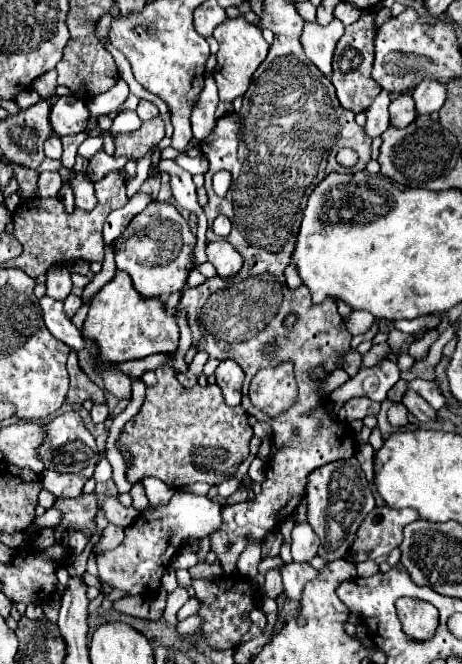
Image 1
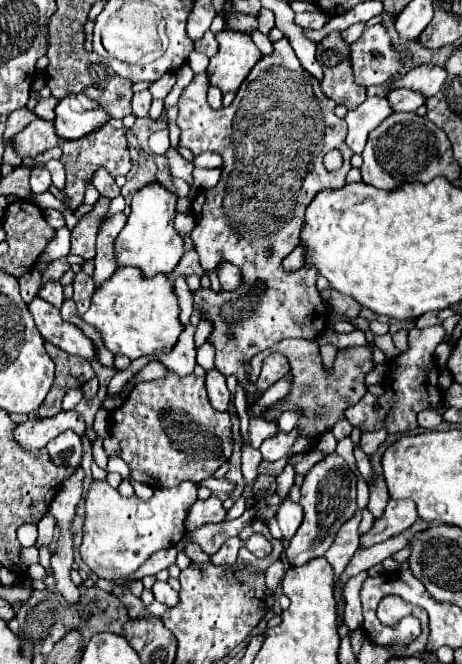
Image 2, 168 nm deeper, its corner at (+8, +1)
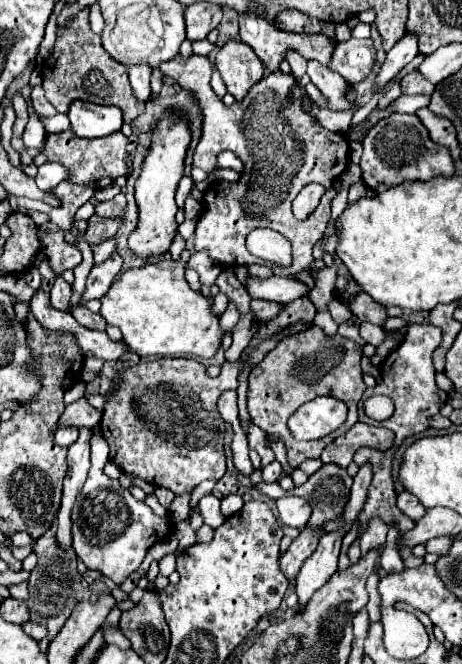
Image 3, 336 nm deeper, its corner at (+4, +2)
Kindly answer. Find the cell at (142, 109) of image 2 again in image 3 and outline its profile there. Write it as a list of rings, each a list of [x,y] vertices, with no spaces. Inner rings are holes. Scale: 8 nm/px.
[[[132,66],[130,68],[130,84],[132,92],[140,102],[148,102],[152,90],[150,90],[150,74],[152,70],[148,66]]]

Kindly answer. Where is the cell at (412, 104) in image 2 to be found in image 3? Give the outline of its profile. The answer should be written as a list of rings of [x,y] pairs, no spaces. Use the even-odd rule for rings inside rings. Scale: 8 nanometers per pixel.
[[[416,70],[416,72],[408,74],[406,78],[402,78],[400,88],[402,88],[402,94],[406,94],[406,96],[414,96],[414,94],[430,96],[434,90],[434,84],[426,82],[426,78],[422,74],[418,74],[418,70]]]

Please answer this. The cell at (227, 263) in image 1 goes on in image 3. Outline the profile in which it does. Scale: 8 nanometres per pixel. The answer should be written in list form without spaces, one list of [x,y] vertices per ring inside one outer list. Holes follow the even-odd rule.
[[[250,276],[246,280],[246,290],[250,298],[258,300],[274,300],[274,302],[292,302],[308,292],[308,288],[300,282],[292,282],[286,278],[270,276],[270,278],[256,278]]]

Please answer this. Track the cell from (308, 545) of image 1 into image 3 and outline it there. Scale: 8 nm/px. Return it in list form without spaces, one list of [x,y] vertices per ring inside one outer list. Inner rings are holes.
[[[282,496],[276,500],[280,520],[290,528],[302,528],[310,518],[310,504],[298,496]]]

